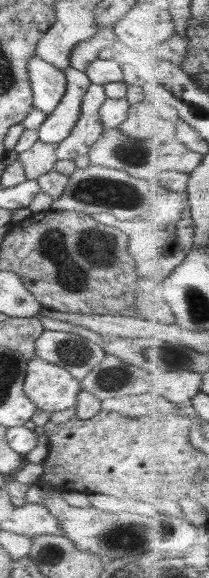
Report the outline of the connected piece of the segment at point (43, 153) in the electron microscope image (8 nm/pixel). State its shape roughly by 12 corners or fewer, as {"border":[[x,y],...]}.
{"border":[[37,141],[19,153],[32,182],[54,168],[57,144]]}

